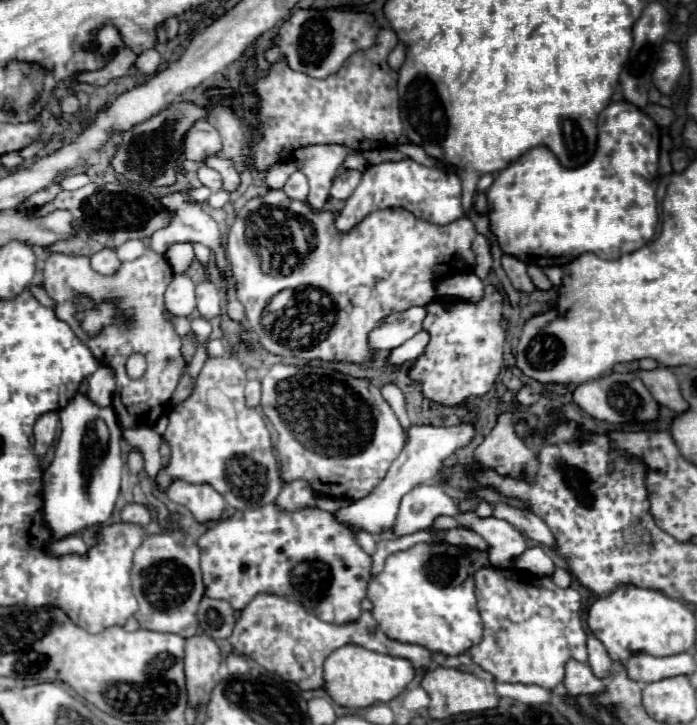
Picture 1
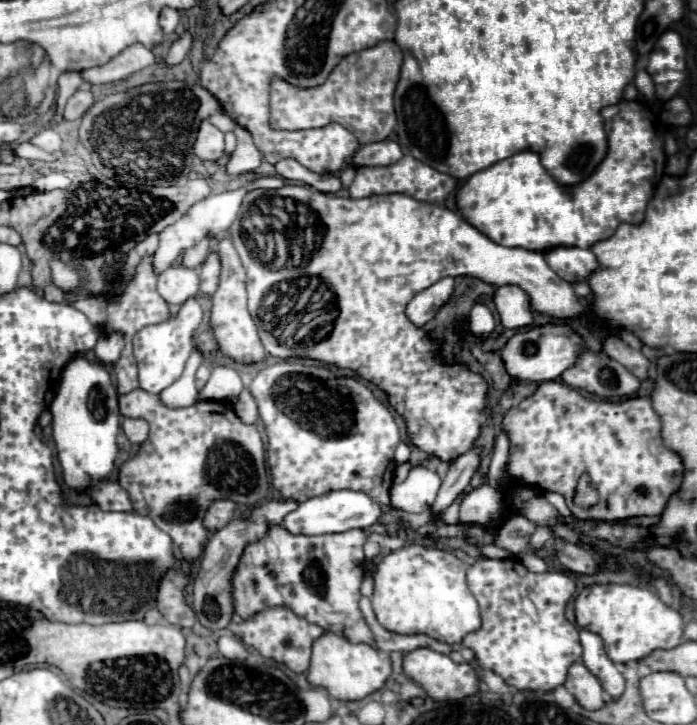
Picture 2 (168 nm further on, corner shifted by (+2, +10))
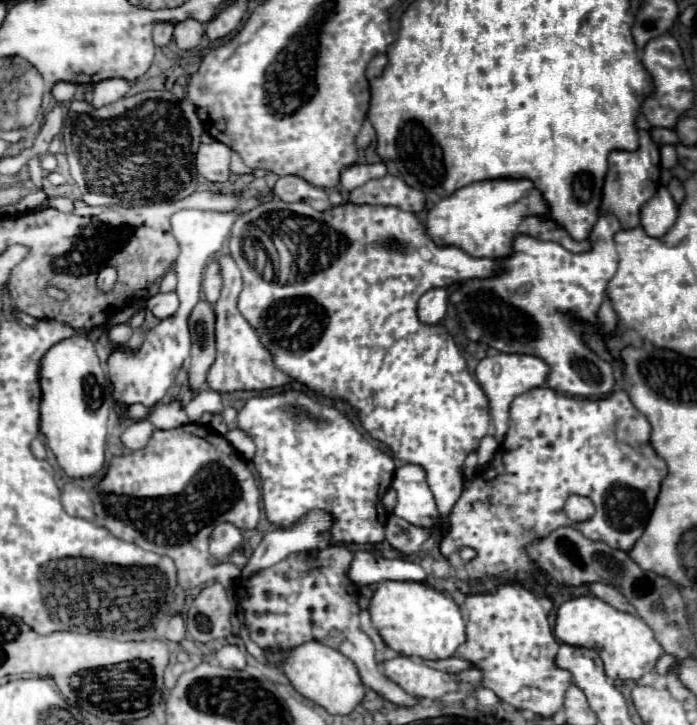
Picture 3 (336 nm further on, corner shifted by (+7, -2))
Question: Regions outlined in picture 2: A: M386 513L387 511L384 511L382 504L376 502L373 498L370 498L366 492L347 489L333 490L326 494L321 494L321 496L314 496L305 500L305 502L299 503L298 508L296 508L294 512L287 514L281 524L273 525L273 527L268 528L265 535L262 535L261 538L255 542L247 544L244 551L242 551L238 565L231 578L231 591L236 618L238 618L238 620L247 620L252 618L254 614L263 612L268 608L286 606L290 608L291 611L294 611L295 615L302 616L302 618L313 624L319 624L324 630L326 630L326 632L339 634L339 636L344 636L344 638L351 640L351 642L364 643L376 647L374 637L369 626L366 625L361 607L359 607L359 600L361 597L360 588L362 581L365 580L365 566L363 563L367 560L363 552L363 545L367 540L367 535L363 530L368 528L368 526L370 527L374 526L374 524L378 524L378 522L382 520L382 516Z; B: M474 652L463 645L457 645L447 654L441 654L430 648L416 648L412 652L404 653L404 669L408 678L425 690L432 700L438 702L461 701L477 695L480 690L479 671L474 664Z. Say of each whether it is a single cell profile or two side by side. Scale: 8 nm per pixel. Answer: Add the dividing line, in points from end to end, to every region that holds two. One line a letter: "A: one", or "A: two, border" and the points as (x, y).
A: two, border (280, 524), (293, 533), (302, 534), (330, 533), (352, 528), (359, 528), (362, 531)
B: two, border (449, 655), (454, 661), (473, 663)

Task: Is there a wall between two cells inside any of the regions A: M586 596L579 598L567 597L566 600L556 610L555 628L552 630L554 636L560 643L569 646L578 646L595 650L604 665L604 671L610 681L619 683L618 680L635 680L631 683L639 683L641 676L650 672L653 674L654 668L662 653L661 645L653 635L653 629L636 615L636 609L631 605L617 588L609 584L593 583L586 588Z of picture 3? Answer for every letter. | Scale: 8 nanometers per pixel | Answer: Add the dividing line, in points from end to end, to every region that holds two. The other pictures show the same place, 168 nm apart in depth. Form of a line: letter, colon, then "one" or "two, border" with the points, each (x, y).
A: two, border (587, 593), (596, 595), (616, 609), (635, 615)

